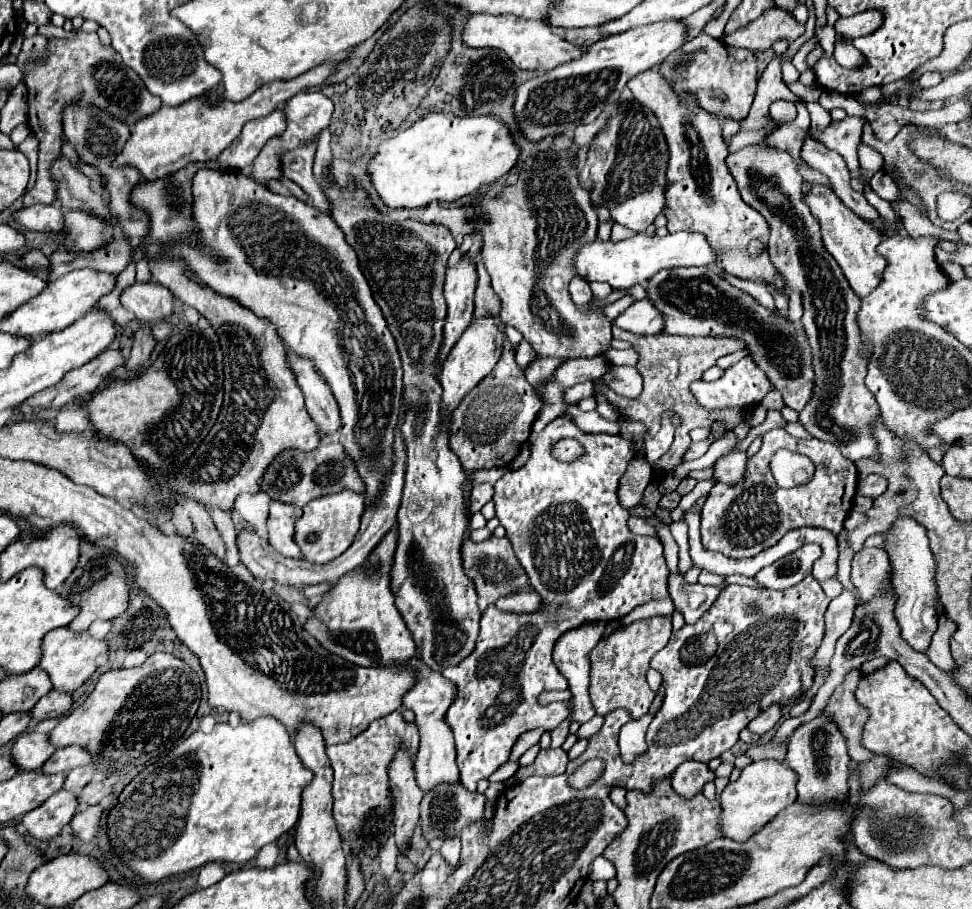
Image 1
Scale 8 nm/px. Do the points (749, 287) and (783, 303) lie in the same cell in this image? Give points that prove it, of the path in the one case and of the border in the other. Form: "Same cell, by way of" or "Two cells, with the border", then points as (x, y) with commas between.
Two cells, with the border (764, 283), (764, 286), (768, 288), (768, 291), (774, 298), (778, 312)

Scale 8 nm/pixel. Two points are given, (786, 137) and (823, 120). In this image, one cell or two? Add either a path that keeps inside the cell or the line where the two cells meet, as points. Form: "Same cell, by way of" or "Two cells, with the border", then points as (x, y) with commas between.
Two cells, with the border (805, 102), (806, 108), (809, 111), (811, 119), (810, 130)

